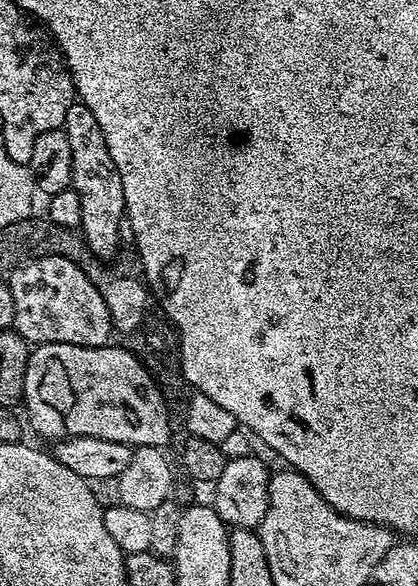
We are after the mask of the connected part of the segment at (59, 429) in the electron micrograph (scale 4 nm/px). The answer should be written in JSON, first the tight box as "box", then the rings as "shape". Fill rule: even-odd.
{"box":[23,342,171,447],"shape":[[[42,342],[34,345],[29,351],[27,360],[27,372],[25,380],[25,392],[23,395],[23,406],[29,413],[29,422],[33,425],[33,430],[37,434],[42,434],[48,440],[60,440],[66,435],[69,436],[99,436],[99,440],[115,440],[119,444],[127,444],[131,447],[139,446],[159,446],[168,447],[171,441],[169,433],[169,417],[165,401],[161,395],[161,390],[157,387],[157,381],[147,372],[147,368],[129,350],[125,350],[120,344],[110,344],[108,346],[76,346],[75,344],[55,344],[54,342]]]}

